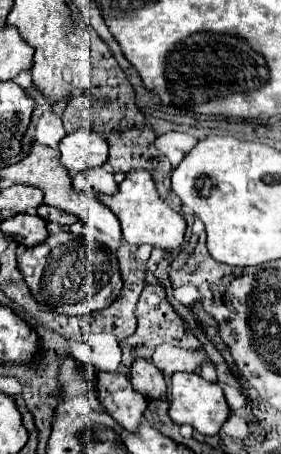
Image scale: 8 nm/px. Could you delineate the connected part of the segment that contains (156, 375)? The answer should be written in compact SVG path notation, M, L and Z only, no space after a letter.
M135 359L129 379L133 383L133 389L147 397L161 397L167 389L163 373L149 359Z

